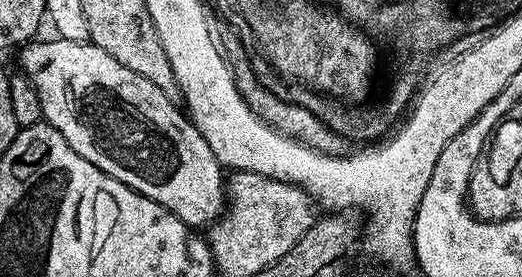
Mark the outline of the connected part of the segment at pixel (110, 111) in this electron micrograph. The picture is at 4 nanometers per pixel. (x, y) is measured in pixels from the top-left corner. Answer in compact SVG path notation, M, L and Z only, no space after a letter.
M59 36L53 37L53 39L53 42L32 40L21 45L18 50L18 53L20 53L19 69L34 84L34 88L38 92L38 100L42 100L43 121L47 122L49 126L53 126L58 132L62 132L66 144L70 144L70 148L74 148L74 152L78 152L78 156L90 160L90 164L94 164L114 180L126 184L132 190L137 190L142 196L162 204L171 214L178 216L178 220L182 220L190 228L200 228L196 226L207 228L211 226L224 213L226 205L226 174L220 165L220 161L214 156L210 144L206 144L206 140L198 132L198 128L192 122L192 119L186 116L185 111L177 103L170 100L170 96L166 96L166 92L162 92L162 88L158 88L158 84L146 80L146 76L138 76L138 72L130 72L130 68L126 68L126 64L118 64L118 60L114 60L114 56L102 52L102 48L98 48L93 42L75 42Z

